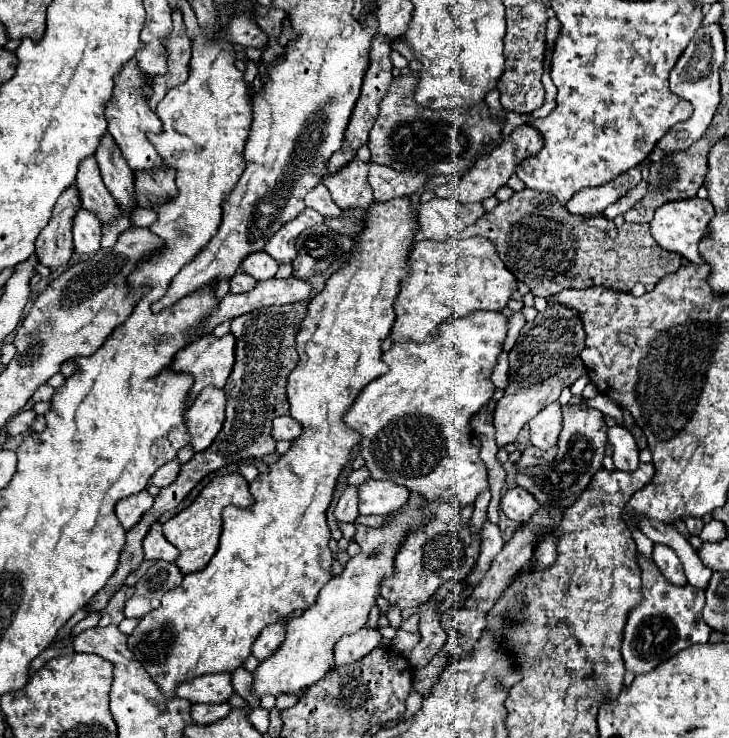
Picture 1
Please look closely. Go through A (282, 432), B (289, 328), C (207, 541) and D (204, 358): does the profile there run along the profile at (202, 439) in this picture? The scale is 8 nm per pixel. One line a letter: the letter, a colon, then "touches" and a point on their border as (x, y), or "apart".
A: apart
B: touches (222, 424)
C: apart
D: touches (201, 391)

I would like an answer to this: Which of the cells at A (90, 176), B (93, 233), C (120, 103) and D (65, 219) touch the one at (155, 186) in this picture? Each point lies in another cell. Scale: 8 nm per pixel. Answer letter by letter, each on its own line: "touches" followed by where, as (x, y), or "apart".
A: apart
B: apart
C: touches (149, 169)
D: apart

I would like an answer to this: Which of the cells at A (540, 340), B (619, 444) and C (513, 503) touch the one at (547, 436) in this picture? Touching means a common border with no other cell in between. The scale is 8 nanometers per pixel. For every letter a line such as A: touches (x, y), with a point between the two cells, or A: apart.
A: touches (541, 410)
B: apart
C: apart

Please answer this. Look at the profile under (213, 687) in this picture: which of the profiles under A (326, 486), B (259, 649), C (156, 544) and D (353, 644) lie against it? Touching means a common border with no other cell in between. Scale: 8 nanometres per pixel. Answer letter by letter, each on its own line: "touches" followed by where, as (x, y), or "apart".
A: touches (198, 676)
B: apart
C: apart
D: apart

